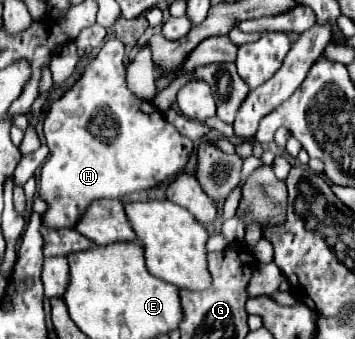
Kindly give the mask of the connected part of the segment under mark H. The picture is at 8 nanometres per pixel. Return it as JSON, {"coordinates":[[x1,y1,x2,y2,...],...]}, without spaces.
{"coordinates":[[117,39,107,41,101,47,101,51,93,57,93,61,89,61,79,81,59,99,55,99,45,113,43,133,51,155,41,169,39,197,49,203,49,209,43,215,43,225,51,229,73,227,79,215,93,199,99,197,117,199,125,193,151,189,157,183,163,183,179,175,193,151,193,141,183,137,173,125,169,125,153,103,135,97,127,89,123,55,125,55,125,45,121,41]]}

